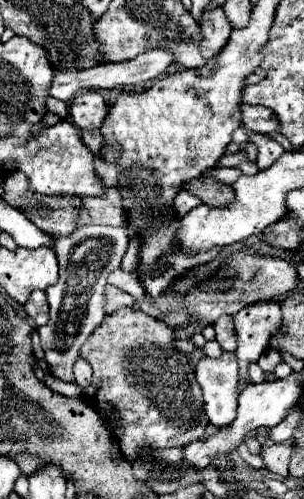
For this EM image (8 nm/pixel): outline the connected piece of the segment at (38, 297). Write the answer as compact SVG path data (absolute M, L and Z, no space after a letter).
M35 291L23 307L25 307L25 313L27 313L39 327L49 321L49 303L47 303L47 297L45 297L45 291Z

